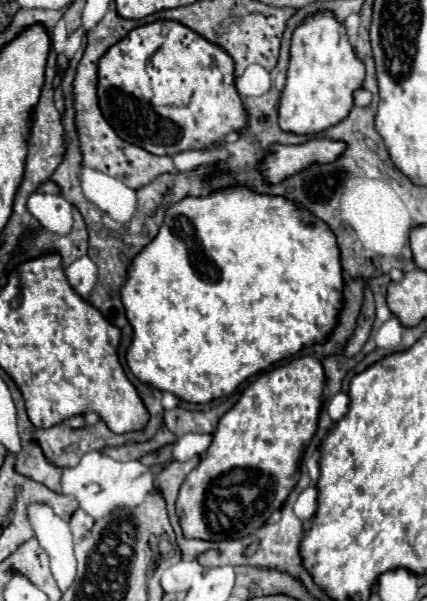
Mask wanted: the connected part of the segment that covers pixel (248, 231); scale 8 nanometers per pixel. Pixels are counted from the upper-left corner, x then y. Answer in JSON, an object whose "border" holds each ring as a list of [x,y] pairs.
{"border":[[[245,186],[227,188],[221,192],[215,192],[207,198],[185,198],[179,204],[173,204],[167,214],[165,222],[155,236],[155,240],[145,246],[135,260],[129,266],[127,272],[127,284],[123,286],[123,306],[125,314],[133,326],[133,342],[127,352],[127,364],[135,378],[139,378],[145,384],[151,384],[153,388],[161,392],[171,392],[179,396],[185,402],[193,404],[205,404],[221,396],[229,396],[241,382],[247,378],[265,372],[271,364],[277,364],[279,360],[295,356],[301,348],[311,344],[325,344],[331,336],[331,332],[337,326],[339,312],[345,306],[343,298],[343,270],[339,260],[339,246],[335,240],[335,234],[325,226],[319,224],[319,220],[311,220],[307,212],[299,212],[291,200],[283,200],[279,196],[267,196],[267,194],[255,194]]]}

